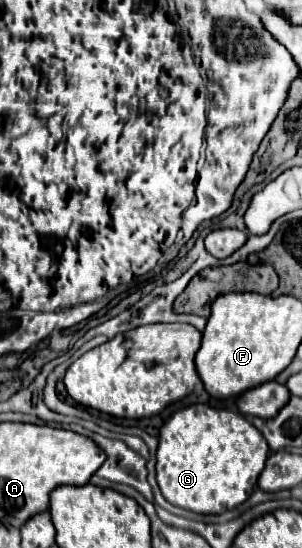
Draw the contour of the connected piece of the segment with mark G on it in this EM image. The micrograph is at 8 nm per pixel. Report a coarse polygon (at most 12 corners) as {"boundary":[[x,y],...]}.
{"boundary":[[195,403],[161,427],[169,503],[219,515],[249,499],[267,441]]}

